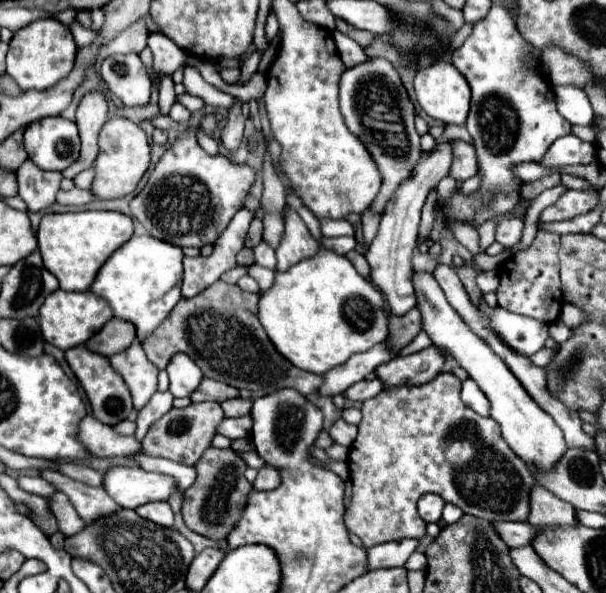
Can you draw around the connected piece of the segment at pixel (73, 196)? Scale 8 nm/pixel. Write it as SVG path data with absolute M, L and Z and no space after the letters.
M71 189L71 191L59 191L57 195L57 203L61 205L87 205L95 199L95 195L91 191L85 191L85 189Z

